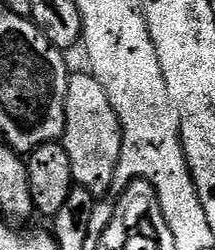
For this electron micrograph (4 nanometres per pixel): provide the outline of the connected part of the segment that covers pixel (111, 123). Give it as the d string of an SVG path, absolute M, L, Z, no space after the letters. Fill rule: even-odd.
M89 72L72 73L67 80L65 132L61 139L65 152L69 152L72 183L96 196L110 195L122 143L123 129L109 96L105 96L105 88Z

